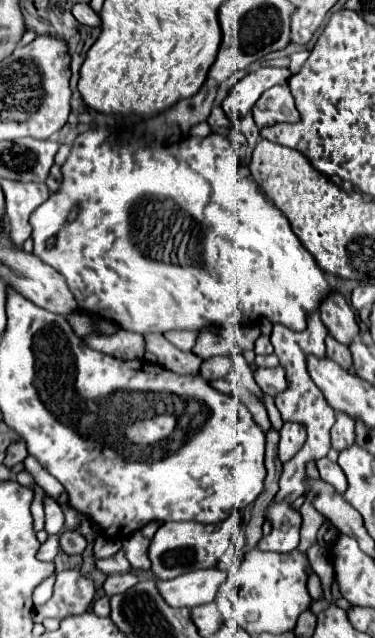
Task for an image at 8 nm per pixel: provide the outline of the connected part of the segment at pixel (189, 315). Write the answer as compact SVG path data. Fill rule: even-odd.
M94 129L82 133L72 147L72 153L68 161L62 167L62 187L58 193L52 193L36 211L30 215L32 225L32 241L34 241L34 255L42 259L44 263L50 263L52 269L56 269L64 279L68 289L74 293L78 307L82 311L92 311L94 315L114 321L122 329L134 331L134 333L166 333L172 329L194 329L200 331L207 323L210 325L240 325L248 321L258 321L266 317L270 323L282 323L292 331L304 331L306 319L312 311L318 311L324 297L332 293L330 283L326 281L322 269L316 265L314 257L302 247L300 239L290 229L288 219L282 215L280 209L276 209L272 203L266 201L266 197L258 191L254 183L250 183L246 177L242 177L236 169L238 155L232 145L232 141L224 135L208 135L204 139L188 137L182 143L176 145L154 145L154 143L120 143L118 135L108 129ZM74 203L80 203L80 213L74 221L68 221L68 213ZM56 235L58 243L56 247L48 249L46 239Z

